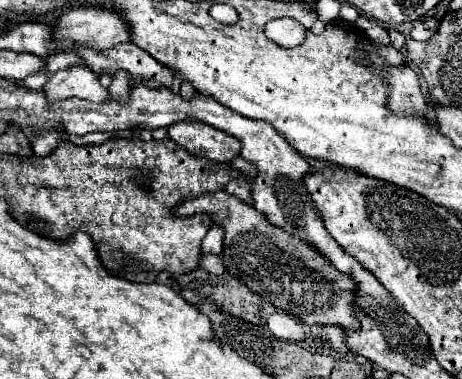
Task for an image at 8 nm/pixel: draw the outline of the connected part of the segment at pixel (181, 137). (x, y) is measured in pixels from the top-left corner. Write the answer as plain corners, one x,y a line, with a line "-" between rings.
177,123
177,127
169,127
167,131
169,131
169,139
173,139
179,147
183,147
195,157
205,157
215,163
229,163
241,151
241,143
237,137
225,131
217,131
215,127
205,127
205,123

